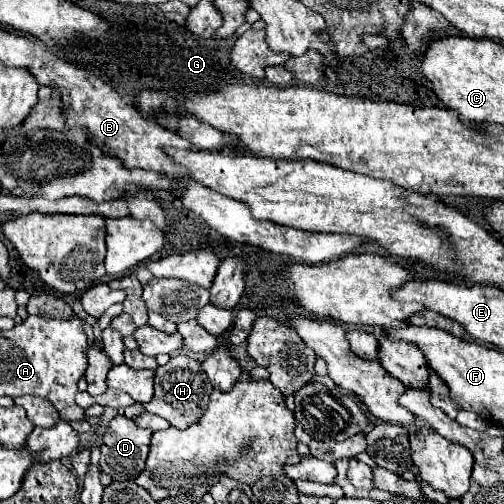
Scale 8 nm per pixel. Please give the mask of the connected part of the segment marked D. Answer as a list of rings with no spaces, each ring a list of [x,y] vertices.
[[[117,415],[103,437],[99,465],[103,473],[109,473],[117,481],[135,479],[143,467],[149,453],[151,431],[145,431]]]

